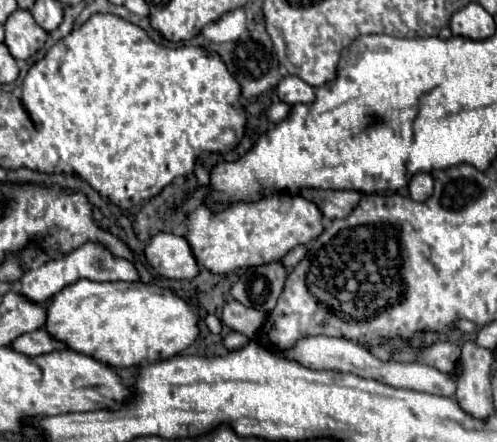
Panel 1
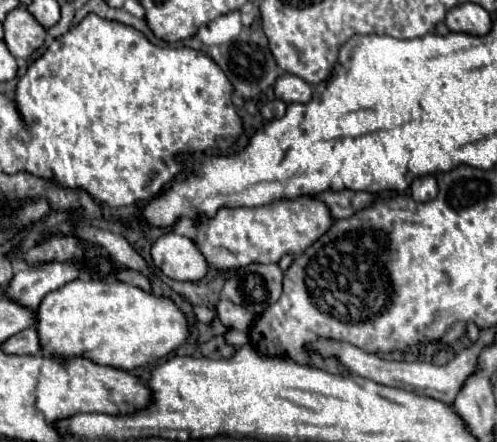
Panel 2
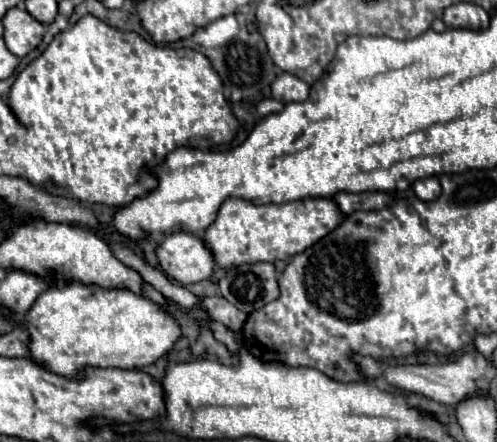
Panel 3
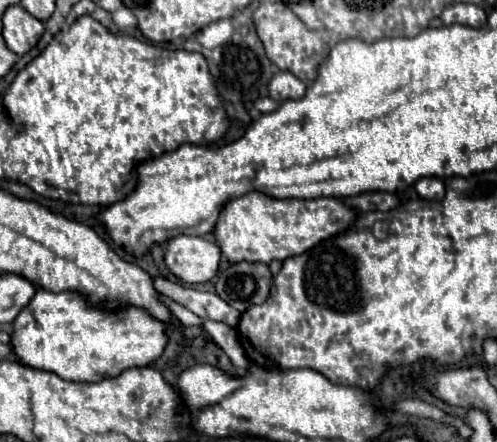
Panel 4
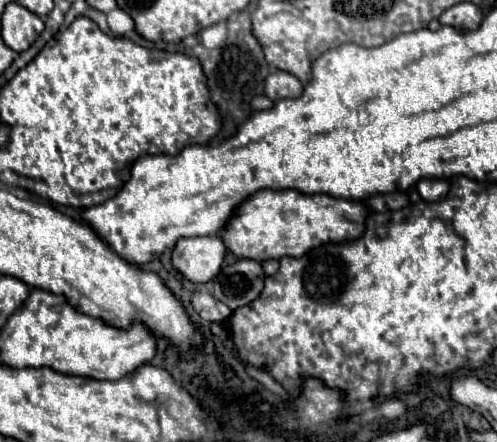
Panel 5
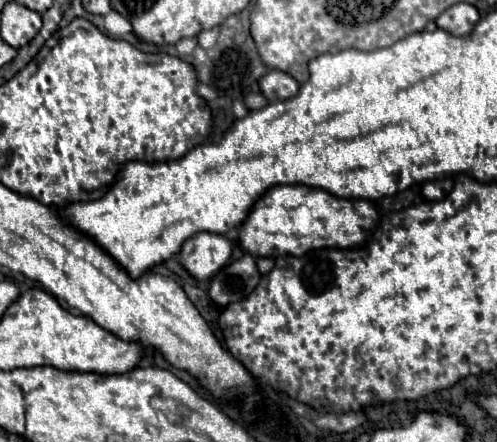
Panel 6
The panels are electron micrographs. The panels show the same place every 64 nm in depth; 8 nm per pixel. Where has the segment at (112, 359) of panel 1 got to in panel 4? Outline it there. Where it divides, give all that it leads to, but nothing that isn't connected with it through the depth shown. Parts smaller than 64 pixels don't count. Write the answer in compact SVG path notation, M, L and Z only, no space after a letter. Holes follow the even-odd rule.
M38 288L12 324L10 348L24 366L54 372L64 380L100 382L128 368L154 362L168 342L164 330L164 324L150 318L142 308L130 306L124 312L104 312L88 306L78 292L56 294Z

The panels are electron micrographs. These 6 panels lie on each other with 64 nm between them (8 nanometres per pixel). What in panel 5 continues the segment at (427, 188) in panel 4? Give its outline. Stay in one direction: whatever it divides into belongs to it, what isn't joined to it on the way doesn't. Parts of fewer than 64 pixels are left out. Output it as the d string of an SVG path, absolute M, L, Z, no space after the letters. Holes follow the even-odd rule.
M422 180L418 184L418 192L424 200L444 200L448 194L448 180Z

